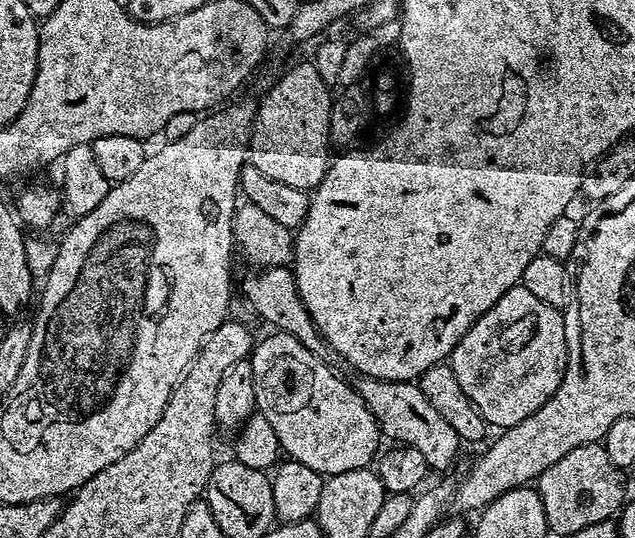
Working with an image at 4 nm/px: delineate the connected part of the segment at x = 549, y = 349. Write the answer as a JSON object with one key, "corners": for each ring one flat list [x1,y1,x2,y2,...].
{"corners":[[523,285,512,286,479,321,459,340,459,344,449,355,448,365,453,367,459,388,472,400,473,406,490,426,504,428,527,420,531,412,543,408,547,400,559,388,565,375,567,360,567,336,565,335,565,315,556,306,543,304,527,292]]}

